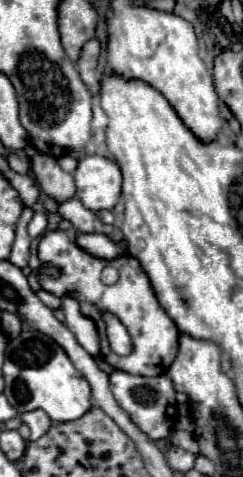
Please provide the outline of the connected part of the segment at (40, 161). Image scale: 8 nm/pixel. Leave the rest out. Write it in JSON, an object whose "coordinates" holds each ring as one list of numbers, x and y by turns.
{"coordinates":[[37,151,37,155,31,159,31,171,37,185,57,203,67,201,75,195,73,175,65,173,51,155,43,155,41,151]]}

